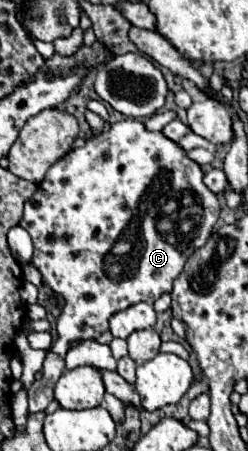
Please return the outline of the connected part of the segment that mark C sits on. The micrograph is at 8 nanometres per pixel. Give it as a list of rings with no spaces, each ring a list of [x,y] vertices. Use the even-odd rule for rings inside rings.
[[[124,119],[124,121],[114,123],[108,131],[92,137],[84,147],[72,149],[58,163],[54,163],[54,167],[50,167],[50,171],[46,173],[44,181],[38,185],[36,193],[24,203],[24,213],[22,213],[22,219],[20,219],[18,225],[22,229],[26,229],[30,233],[30,237],[32,237],[32,241],[34,241],[34,257],[32,257],[32,263],[42,273],[42,281],[58,297],[64,299],[64,305],[62,305],[60,315],[58,315],[58,321],[56,321],[58,339],[52,345],[52,351],[54,353],[58,353],[58,355],[64,357],[66,351],[68,351],[68,347],[70,347],[70,343],[76,343],[76,341],[82,341],[82,339],[96,339],[102,333],[106,333],[108,331],[108,319],[114,313],[118,313],[122,309],[128,309],[130,305],[140,303],[140,301],[146,301],[146,303],[152,305],[160,295],[172,291],[172,283],[182,273],[186,259],[208,241],[208,237],[212,233],[212,227],[214,227],[214,223],[218,221],[218,215],[220,215],[218,199],[204,185],[202,177],[204,177],[204,173],[202,173],[200,165],[196,161],[192,161],[188,157],[188,153],[178,143],[170,141],[162,131],[148,131],[144,127],[144,123],[140,123],[136,119]],[[178,205],[180,205],[180,223],[170,223],[172,221],[170,215],[176,215],[174,209],[178,209]]]

